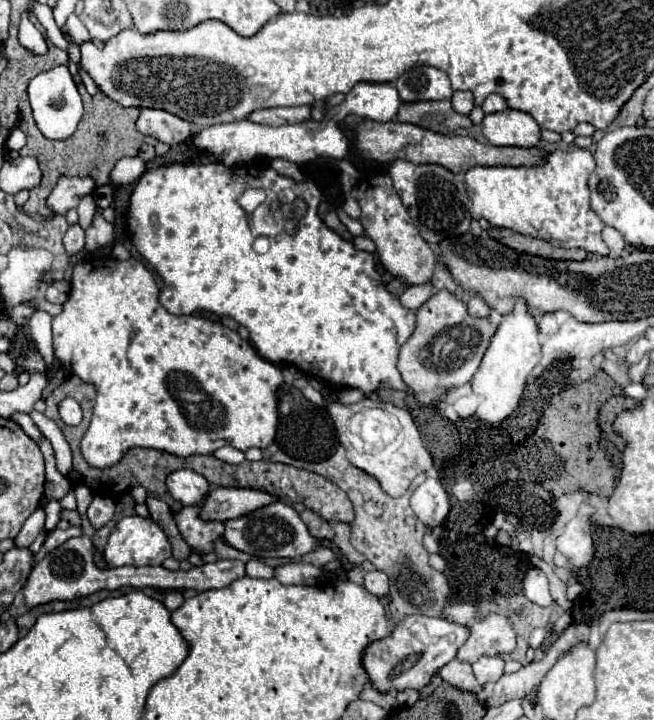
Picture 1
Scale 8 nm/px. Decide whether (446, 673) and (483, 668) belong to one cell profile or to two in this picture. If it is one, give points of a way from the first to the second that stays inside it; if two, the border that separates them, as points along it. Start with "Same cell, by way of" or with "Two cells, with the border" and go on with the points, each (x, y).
Two cells, with the border (471, 664), (475, 678), (478, 680), (478, 683), (481, 683), (483, 686)

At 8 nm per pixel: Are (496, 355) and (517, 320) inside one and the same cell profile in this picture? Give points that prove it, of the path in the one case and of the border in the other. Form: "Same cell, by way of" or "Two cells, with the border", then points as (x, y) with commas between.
Same cell, by way of (506, 338)

